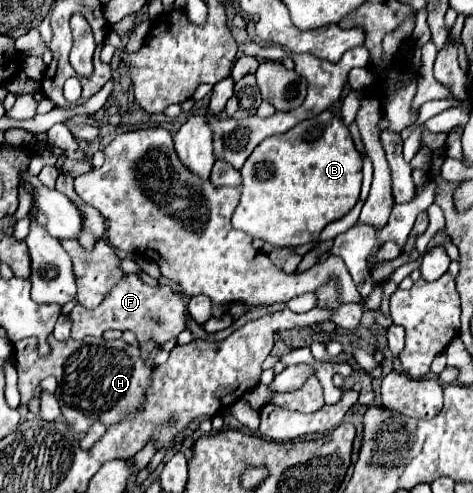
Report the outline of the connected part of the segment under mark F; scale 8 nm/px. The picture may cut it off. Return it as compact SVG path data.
M124 275L120 283L114 285L114 289L104 297L104 301L96 309L86 309L82 305L76 305L70 311L72 317L72 333L70 337L80 341L84 337L102 337L108 329L120 329L120 331L132 331L138 339L138 343L154 341L158 347L166 341L178 337L186 329L188 313L186 303L178 293L174 293L168 285L148 287L138 279L138 275Z

